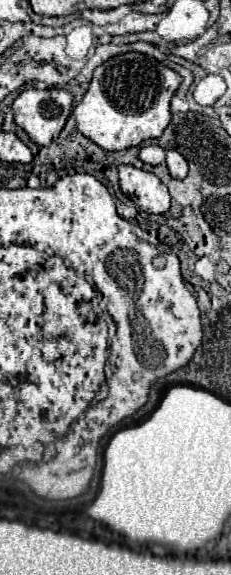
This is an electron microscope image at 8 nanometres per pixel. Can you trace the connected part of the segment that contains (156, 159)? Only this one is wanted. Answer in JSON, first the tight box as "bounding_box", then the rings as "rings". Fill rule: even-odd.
{"bounding_box":[138,144,164,166],"rings":[[[150,144],[150,146],[144,146],[144,148],[140,150],[138,158],[140,158],[142,162],[150,164],[150,166],[156,166],[156,164],[162,164],[162,162],[164,162],[164,150],[162,150],[160,146]]]}

